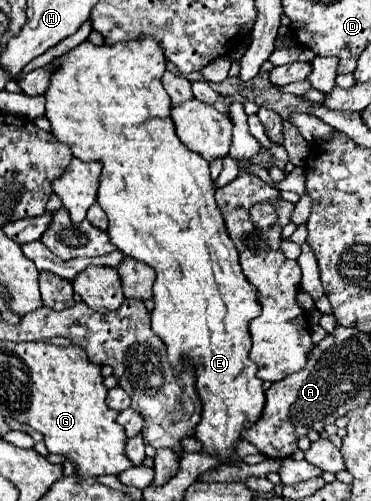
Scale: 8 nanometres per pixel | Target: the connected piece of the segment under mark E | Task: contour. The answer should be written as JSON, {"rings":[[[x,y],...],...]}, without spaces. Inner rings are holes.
{"rings":[[[142,37],[142,39],[132,39],[132,41],[124,41],[124,43],[114,43],[114,45],[92,45],[90,41],[80,43],[76,49],[72,49],[70,53],[56,57],[52,61],[52,77],[50,77],[50,85],[44,91],[46,97],[46,113],[44,117],[50,121],[52,125],[52,133],[56,139],[62,139],[64,143],[70,145],[74,157],[78,157],[80,161],[100,161],[104,165],[104,171],[100,173],[100,187],[98,187],[98,197],[96,203],[104,209],[104,213],[108,215],[108,235],[112,239],[112,243],[128,257],[146,263],[148,267],[152,267],[156,271],[156,281],[154,281],[154,311],[152,311],[152,331],[166,343],[168,347],[168,359],[174,363],[176,371],[182,369],[182,359],[188,359],[194,369],[196,369],[196,389],[198,395],[202,399],[202,419],[196,427],[196,439],[202,441],[206,453],[218,453],[220,463],[226,463],[228,457],[236,455],[234,453],[234,445],[240,441],[240,431],[244,427],[250,427],[252,421],[256,421],[262,415],[262,407],[264,407],[264,389],[262,389],[262,381],[256,377],[256,363],[248,357],[252,341],[250,341],[250,331],[248,331],[248,323],[250,319],[254,319],[256,315],[260,315],[260,305],[256,303],[256,289],[250,287],[250,283],[246,283],[240,263],[238,263],[238,251],[234,247],[234,243],[228,237],[228,231],[224,227],[224,219],[222,213],[214,201],[214,187],[210,181],[210,167],[208,163],[204,163],[204,159],[200,159],[200,155],[188,151],[188,147],[184,147],[184,143],[180,143],[176,131],[174,131],[174,123],[170,119],[170,109],[172,103],[168,99],[168,93],[164,91],[160,79],[166,71],[166,57],[164,57],[164,49],[162,45],[152,39],[152,37]]]}

